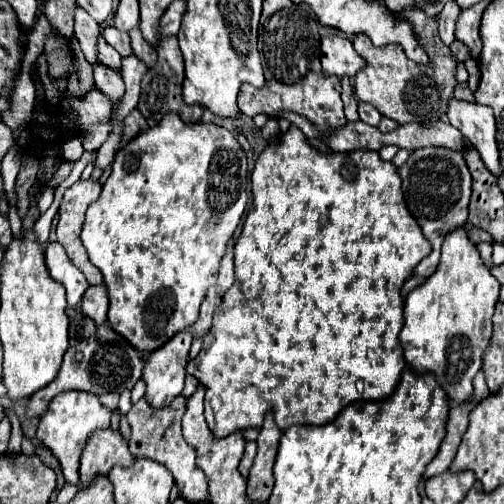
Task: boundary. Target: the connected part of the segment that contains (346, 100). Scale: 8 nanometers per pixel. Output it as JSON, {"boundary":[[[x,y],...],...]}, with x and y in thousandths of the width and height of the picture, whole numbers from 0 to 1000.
{"boundary":[[[681,153],[681,157],[677,157],[677,196],[681,196],[681,208],[685,208],[685,232],[688,232],[688,240],[712,240],[708,200],[704,200],[704,192],[700,192],[692,153]]]}

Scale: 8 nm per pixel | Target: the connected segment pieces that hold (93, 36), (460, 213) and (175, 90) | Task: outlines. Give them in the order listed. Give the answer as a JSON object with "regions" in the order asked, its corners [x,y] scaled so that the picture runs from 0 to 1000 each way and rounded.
{"regions":[[[[153,12],[149,26],[145,71],[157,81],[161,101],[169,109],[169,117],[177,121],[177,129],[192,129],[192,77],[200,69],[200,58],[192,50],[188,38],[181,38],[181,30],[173,30],[161,14]]],[[[839,292],[823,296],[812,315],[788,335],[796,351],[796,375],[804,387],[808,415],[827,435],[839,466],[855,478],[859,498],[823,530],[819,546],[855,550],[871,526],[875,482],[887,462],[911,454],[927,442],[927,407],[935,395],[935,343],[923,327],[915,300],[883,292]]],[[[323,73],[323,81],[312,93],[312,129],[300,133],[280,161],[280,192],[276,192],[276,208],[272,216],[280,220],[280,228],[288,236],[308,236],[315,240],[323,228],[331,224],[351,224],[367,244],[387,244],[399,236],[403,216],[395,208],[367,208],[359,200],[359,161],[363,161],[363,113],[359,113],[359,97],[351,85],[351,73]]]]}

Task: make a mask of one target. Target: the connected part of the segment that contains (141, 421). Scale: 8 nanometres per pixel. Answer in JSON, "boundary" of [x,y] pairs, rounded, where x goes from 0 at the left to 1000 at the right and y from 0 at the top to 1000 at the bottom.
{"boundary":[[[355,784],[335,808],[308,815],[308,812],[300,812],[300,804],[288,792],[276,792],[252,819],[252,835],[260,843],[260,867],[252,879],[256,879],[256,895],[268,907],[323,915],[323,923],[347,946],[355,978],[371,998],[399,998],[399,994],[415,990],[415,970],[411,970],[415,962],[411,962],[403,935],[387,923],[387,891],[379,883],[371,883],[359,863],[359,827],[367,819],[367,804],[371,804],[371,796]]]}

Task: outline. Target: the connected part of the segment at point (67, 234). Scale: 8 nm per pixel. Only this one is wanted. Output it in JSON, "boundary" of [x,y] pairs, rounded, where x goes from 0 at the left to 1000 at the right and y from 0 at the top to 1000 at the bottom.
{"boundary":[[[157,355],[153,363],[145,363],[125,387],[117,411],[117,446],[113,446],[113,478],[129,490],[145,526],[153,526],[169,542],[177,565],[204,562],[204,546],[177,518],[157,466],[169,438],[169,419],[185,403],[185,395],[196,391],[196,383],[200,383],[200,363],[188,355]]]}

